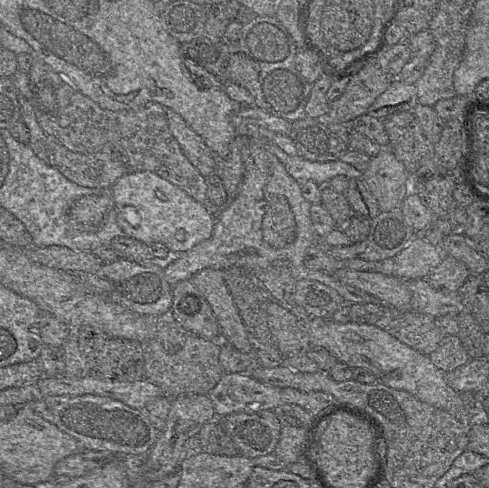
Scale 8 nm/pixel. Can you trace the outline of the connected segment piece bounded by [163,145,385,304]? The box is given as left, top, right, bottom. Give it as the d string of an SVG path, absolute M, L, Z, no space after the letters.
M248 145L242 150L242 161L244 164L244 177L238 192L229 207L219 214L211 237L175 260L172 264L163 268L166 281L173 287L176 283L190 278L205 268L227 270L239 268L248 272L263 272L275 262L288 262L291 275L295 281L314 280L336 290L345 303L374 303L385 304L374 295L368 294L358 288L341 282L334 273L310 270L304 265L304 257L307 250L316 243L316 233L310 218L310 204L301 193L301 185L287 172L285 166L278 158L267 150L257 145Z

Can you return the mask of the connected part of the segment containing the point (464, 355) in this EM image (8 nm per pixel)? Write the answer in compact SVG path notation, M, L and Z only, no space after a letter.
M457 335L442 336L437 348L428 357L443 373L451 372L470 360L469 354Z

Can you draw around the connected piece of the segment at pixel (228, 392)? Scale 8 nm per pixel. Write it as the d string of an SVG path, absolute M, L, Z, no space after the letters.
M225 373L208 392L216 419L234 412L255 413L282 405L281 387L267 385L247 373Z

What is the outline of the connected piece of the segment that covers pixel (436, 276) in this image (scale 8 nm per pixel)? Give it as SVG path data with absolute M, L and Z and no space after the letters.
M443 255L440 264L430 272L426 279L436 290L458 292L469 276L470 271L462 261L450 255Z

